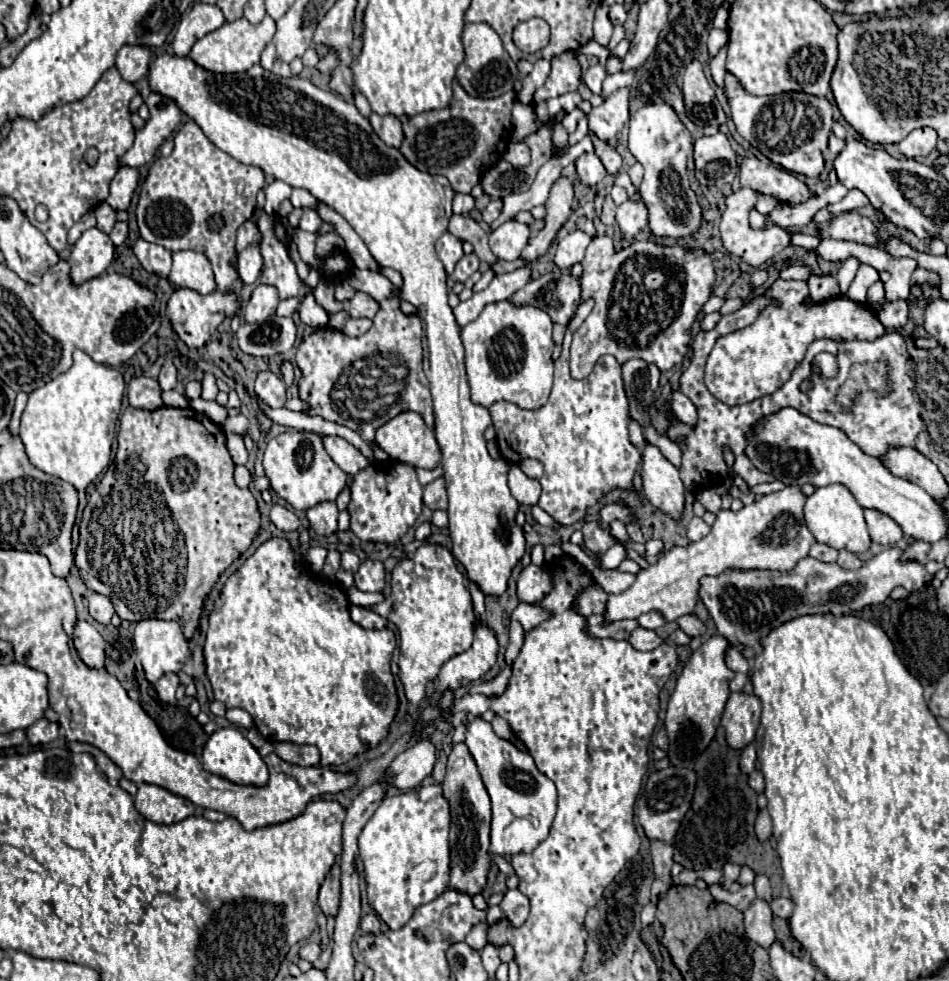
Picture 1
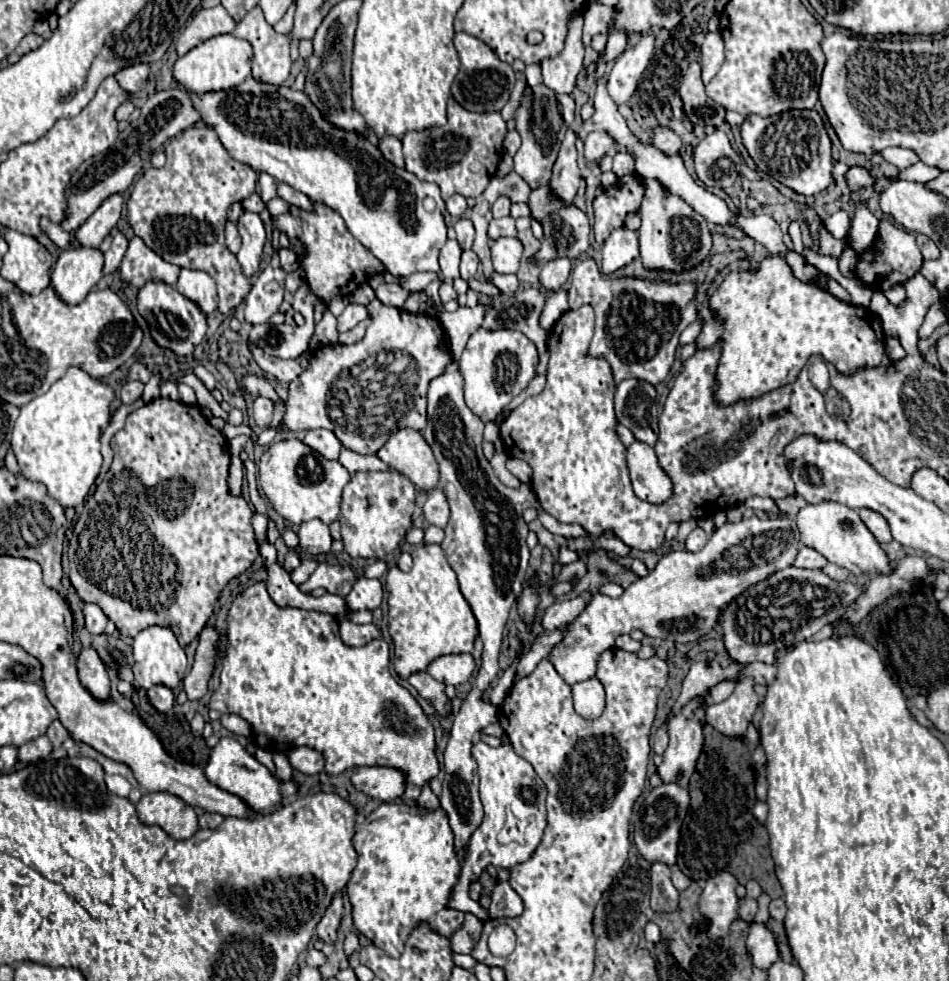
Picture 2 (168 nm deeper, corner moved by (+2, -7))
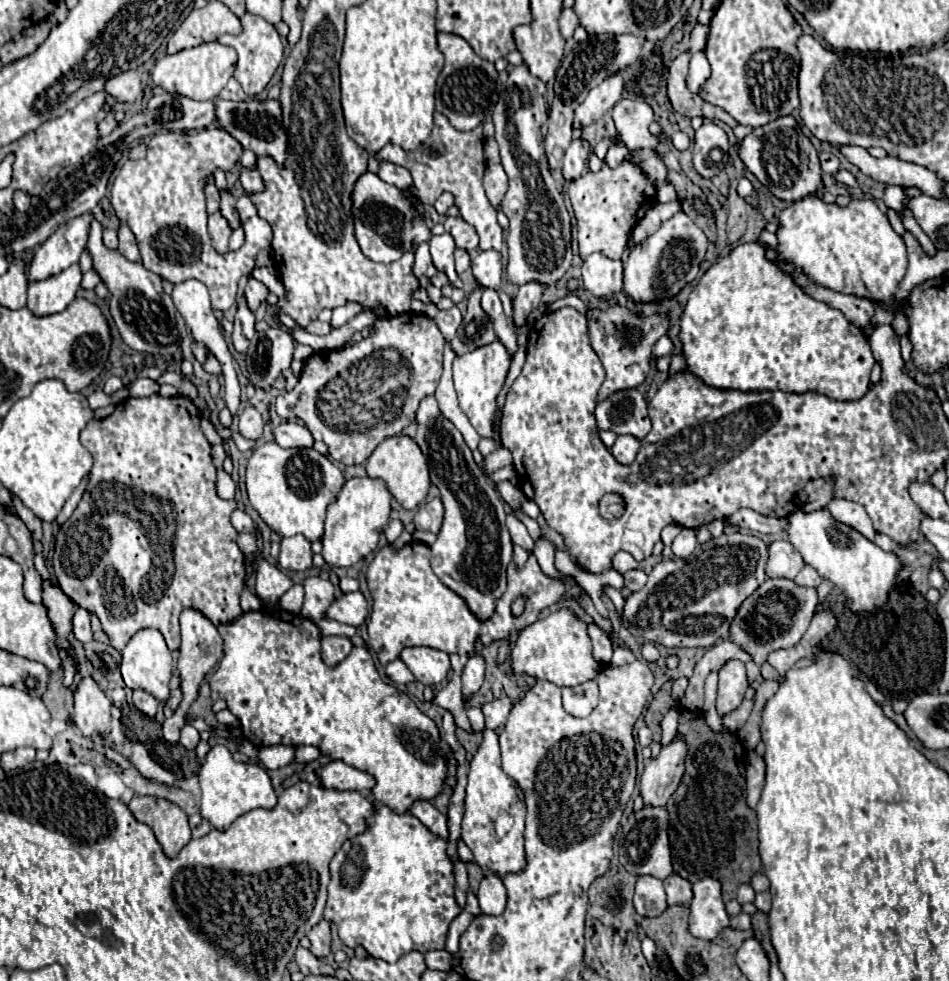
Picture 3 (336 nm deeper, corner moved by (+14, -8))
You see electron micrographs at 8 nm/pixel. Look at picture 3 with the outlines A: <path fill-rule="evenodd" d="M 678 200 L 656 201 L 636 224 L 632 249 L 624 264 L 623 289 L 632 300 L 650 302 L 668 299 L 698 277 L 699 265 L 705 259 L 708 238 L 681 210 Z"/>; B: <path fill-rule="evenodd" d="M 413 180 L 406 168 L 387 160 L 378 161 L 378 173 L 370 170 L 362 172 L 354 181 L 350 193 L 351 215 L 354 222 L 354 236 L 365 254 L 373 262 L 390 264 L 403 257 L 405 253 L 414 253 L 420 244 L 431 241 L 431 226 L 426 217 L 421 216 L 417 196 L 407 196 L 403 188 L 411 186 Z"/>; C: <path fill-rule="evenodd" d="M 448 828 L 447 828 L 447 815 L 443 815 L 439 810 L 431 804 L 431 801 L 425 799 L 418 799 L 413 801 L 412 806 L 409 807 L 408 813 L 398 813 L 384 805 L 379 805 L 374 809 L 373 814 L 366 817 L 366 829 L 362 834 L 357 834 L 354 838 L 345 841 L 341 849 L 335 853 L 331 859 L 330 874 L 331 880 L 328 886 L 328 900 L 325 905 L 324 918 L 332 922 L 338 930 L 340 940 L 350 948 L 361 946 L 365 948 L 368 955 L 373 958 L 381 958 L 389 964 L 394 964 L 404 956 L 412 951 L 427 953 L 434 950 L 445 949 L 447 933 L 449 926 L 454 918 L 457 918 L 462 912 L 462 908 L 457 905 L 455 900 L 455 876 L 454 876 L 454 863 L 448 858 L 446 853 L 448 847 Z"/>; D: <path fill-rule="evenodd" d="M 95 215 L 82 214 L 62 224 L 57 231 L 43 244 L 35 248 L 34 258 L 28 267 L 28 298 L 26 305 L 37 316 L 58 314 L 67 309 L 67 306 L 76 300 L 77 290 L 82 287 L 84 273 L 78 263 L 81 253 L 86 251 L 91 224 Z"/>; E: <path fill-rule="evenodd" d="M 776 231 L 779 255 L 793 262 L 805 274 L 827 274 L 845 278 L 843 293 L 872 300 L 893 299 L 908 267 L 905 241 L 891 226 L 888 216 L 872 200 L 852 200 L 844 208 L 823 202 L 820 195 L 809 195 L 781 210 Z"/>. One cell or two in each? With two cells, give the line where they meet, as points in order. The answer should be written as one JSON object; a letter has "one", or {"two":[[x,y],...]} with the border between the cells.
{"A":{"two":[[681,211],[667,218],[644,240],[633,246]]},"B":{"two":[[376,175],[389,183],[402,189]]},"C":{"two":[[408,813],[414,815],[434,833],[446,839]]},"D":{"two":[[77,263],[73,262],[57,273],[42,279],[30,281]]},"E":"one"}

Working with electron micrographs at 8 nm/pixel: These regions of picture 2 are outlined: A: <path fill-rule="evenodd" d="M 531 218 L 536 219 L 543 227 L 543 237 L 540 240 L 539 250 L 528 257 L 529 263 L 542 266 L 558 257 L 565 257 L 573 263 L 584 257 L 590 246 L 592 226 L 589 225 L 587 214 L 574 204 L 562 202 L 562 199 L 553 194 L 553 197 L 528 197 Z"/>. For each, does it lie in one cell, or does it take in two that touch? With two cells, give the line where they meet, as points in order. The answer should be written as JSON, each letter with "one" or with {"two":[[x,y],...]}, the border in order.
{"A":"one"}

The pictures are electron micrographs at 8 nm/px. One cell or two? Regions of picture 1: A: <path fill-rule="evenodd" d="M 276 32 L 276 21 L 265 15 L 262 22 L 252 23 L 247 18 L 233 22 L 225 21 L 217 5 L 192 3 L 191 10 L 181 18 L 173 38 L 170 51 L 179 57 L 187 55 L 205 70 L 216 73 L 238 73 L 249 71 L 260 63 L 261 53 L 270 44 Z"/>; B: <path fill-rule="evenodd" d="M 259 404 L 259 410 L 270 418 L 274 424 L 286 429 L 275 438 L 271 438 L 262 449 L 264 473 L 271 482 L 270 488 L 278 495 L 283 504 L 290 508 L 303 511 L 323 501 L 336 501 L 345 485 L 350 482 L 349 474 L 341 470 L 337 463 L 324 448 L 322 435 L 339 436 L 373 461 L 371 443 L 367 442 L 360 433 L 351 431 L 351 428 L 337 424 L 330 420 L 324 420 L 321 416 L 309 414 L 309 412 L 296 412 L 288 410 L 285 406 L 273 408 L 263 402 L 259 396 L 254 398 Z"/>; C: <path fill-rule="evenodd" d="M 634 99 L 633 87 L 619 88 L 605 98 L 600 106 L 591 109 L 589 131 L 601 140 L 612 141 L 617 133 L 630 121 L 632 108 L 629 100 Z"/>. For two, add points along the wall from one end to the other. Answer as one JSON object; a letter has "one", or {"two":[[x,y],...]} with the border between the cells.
{"A":{"two":[[225,23],[203,35],[190,48],[188,55]]},"B":{"two":[[286,429],[294,428],[313,431],[321,435]]},"C":"one"}

